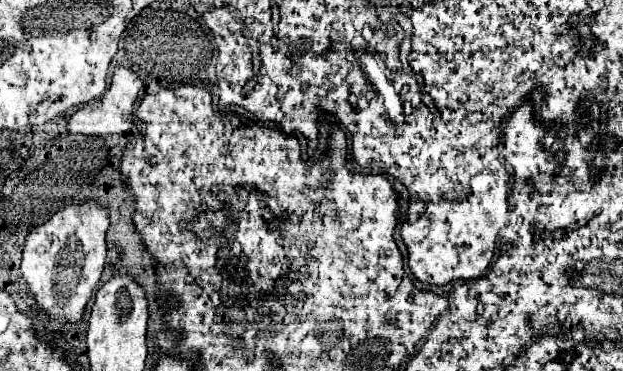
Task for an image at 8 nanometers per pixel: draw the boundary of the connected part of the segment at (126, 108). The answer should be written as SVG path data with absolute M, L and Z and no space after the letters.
M117 67L113 75L113 83L107 89L107 93L95 101L83 105L79 111L75 111L67 123L67 129L71 133L83 133L83 135L111 135L111 133L129 133L133 125L133 103L137 99L137 93L143 89L143 81L125 67Z

